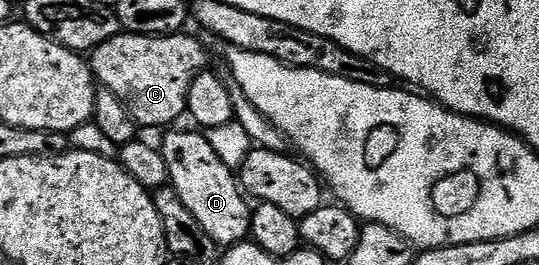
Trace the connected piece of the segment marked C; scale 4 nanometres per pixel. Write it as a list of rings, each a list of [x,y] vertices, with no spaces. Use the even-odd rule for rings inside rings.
[[[119,33],[104,41],[89,52],[88,62],[94,78],[105,90],[126,104],[126,109],[133,117],[135,124],[142,127],[169,128],[181,115],[187,114],[186,97],[194,78],[202,74],[206,63],[206,51],[187,33],[177,35],[131,35]]]

